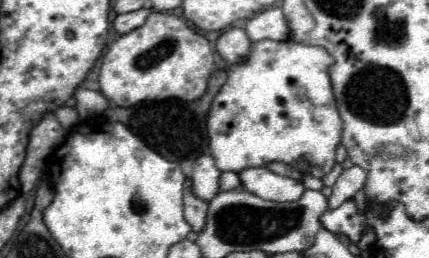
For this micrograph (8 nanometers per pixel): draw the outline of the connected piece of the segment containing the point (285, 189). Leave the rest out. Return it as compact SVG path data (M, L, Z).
M248 167L238 173L242 189L266 201L298 201L304 193L302 181L272 173L268 167Z

